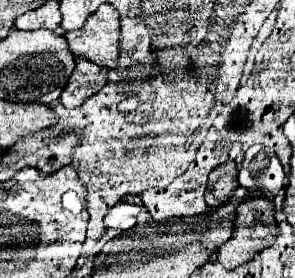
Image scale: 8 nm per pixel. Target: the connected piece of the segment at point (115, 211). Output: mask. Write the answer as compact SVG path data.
M116 203L104 217L104 225L108 229L120 229L120 231L128 231L130 227L136 225L136 217L142 211L142 207L138 205L130 205L130 203Z

